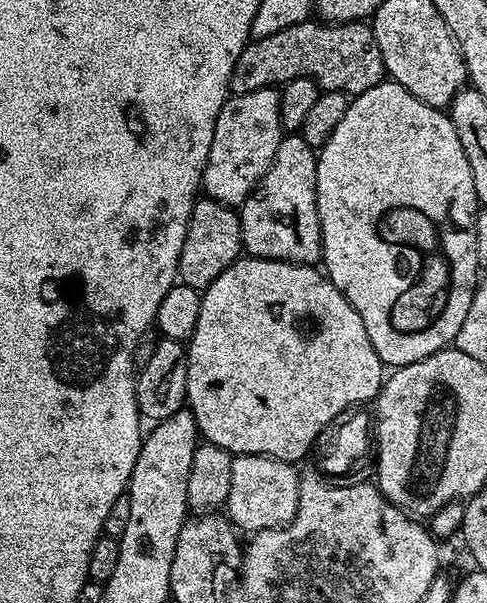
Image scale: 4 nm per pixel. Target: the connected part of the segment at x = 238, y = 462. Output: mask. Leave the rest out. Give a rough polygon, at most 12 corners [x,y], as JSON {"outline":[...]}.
{"outline":[[233,456],[226,516],[251,535],[294,519],[291,461]]}

